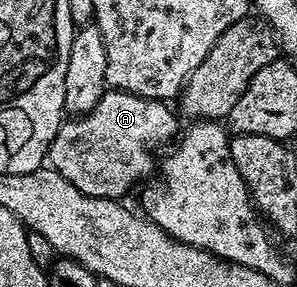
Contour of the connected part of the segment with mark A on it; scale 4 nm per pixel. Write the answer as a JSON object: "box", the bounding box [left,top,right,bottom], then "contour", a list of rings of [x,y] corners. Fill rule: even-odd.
{"box":[50,89,181,199],"contour":[[[108,89],[88,114],[68,117],[59,127],[57,136],[53,136],[51,145],[50,169],[65,176],[65,180],[69,180],[69,184],[73,184],[73,188],[80,190],[85,196],[126,199],[126,194],[135,185],[138,187],[146,183],[156,173],[157,154],[155,158],[154,150],[158,146],[166,147],[180,133],[181,125],[179,126],[178,120],[175,119],[176,111],[171,111],[167,106],[170,105],[158,98],[146,98],[124,90]]]}

